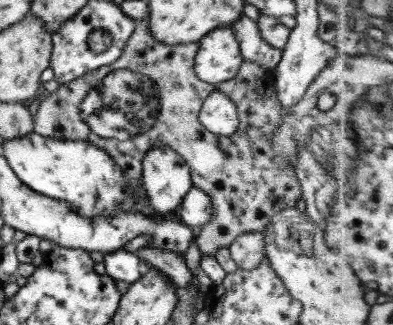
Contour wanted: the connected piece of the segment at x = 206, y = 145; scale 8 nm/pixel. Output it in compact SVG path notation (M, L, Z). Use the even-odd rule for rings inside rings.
M144 18L143 20L138 20L134 23L132 34L125 42L125 47L123 48L121 55L113 61L113 63L103 65L88 74L73 80L72 82L59 85L58 90L52 92L51 95L47 95L47 97L43 99L37 109L37 113L33 115L32 133L41 135L42 137L54 138L55 140L81 140L99 147L99 149L107 152L107 154L115 160L115 164L121 168L121 172L123 172L123 176L125 176L125 185L123 185L125 190L135 190L135 187L137 186L137 179L139 179L141 173L142 152L140 155L134 151L131 143L129 142L133 139L133 137L148 133L150 148L167 146L175 150L175 152L182 157L181 160L183 160L183 163L186 163L189 168L192 186L209 195L210 203L212 199L212 205L214 206L215 211L211 213L209 223L207 223L207 225L203 225L199 234L194 238L194 242L196 243L196 246L201 254L209 254L213 256L215 255L215 250L217 250L219 246L228 246L237 237L237 235L263 231L263 229L265 229L265 225L269 223L269 219L273 217L273 213L277 213L277 211L281 211L286 208L293 208L295 206L296 202L300 199L301 191L299 189L299 183L294 173L294 169L291 168L291 163L289 163L289 167L283 167L283 159L281 159L281 157L275 157L275 153L273 153L272 134L278 127L279 122L281 122L280 111L282 109L276 97L276 88L273 83L273 75L271 74L272 71L258 67L256 64L250 63L249 61L245 61L245 59L243 59L243 62L238 69L238 73L231 80L217 85L211 85L209 83L199 81L195 76L193 59L194 53L197 49L198 42L186 44L159 43L159 41L153 39L151 33L149 33L146 19ZM212 92L218 92L225 95L225 97L227 97L235 105L238 127L232 135L227 137L206 133L204 128L201 126L201 122L198 120L198 114L200 108L202 107L202 102L207 98L207 95L210 95Z

